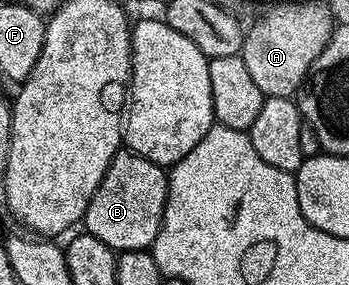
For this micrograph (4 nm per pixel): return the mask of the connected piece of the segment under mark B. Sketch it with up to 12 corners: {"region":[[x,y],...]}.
{"region":[[116,154],[83,213],[116,252],[154,246],[168,177]]}

